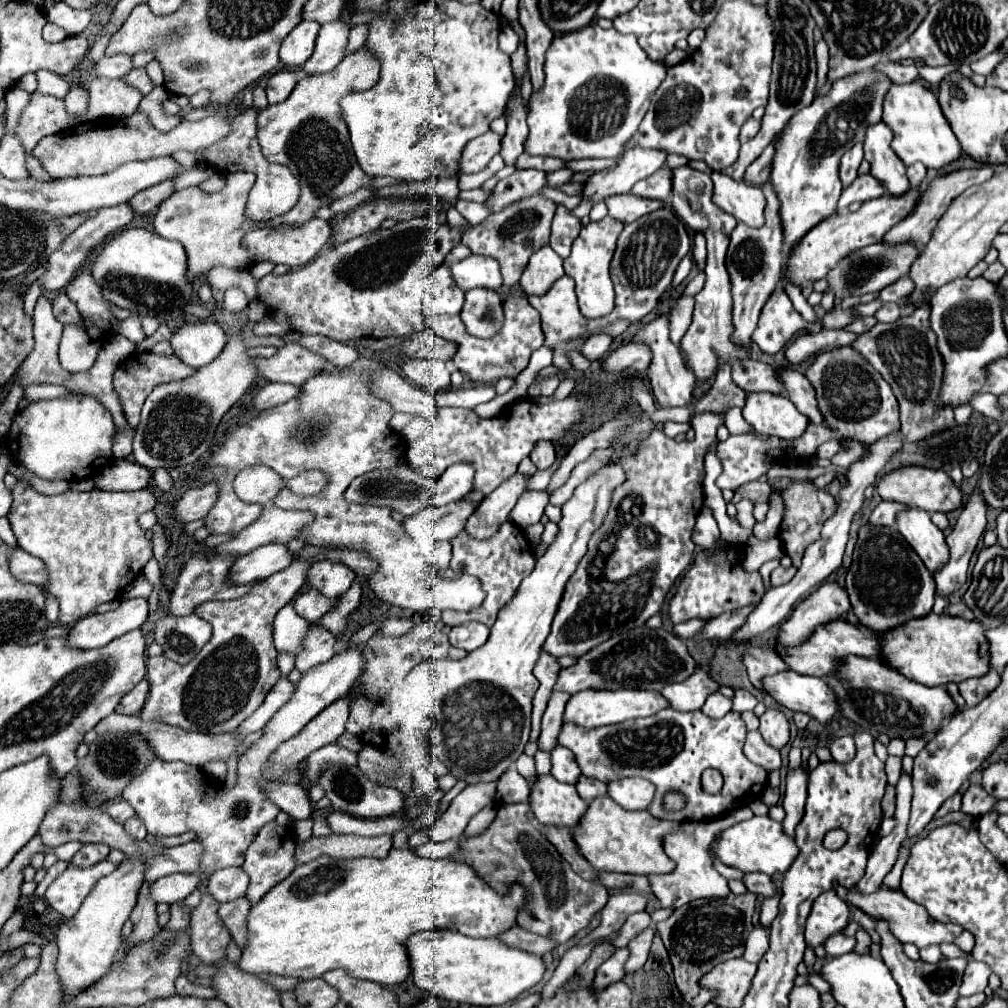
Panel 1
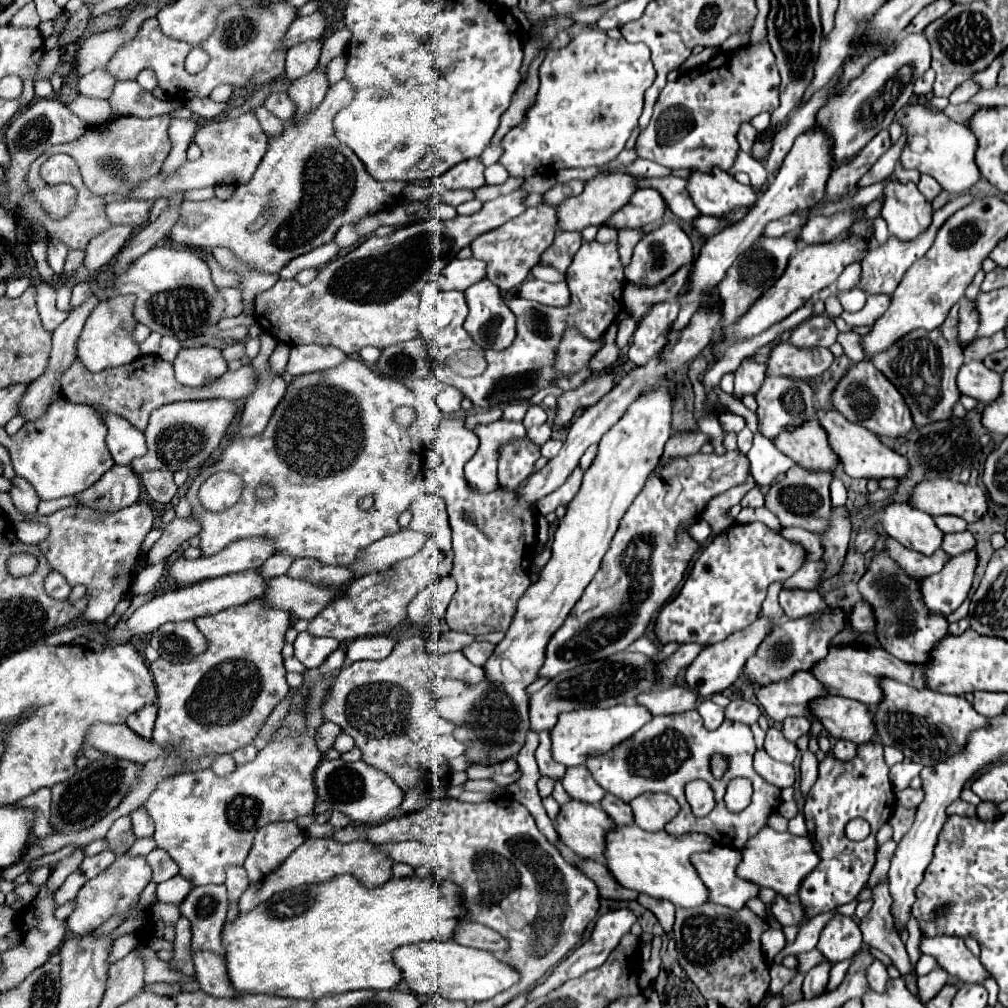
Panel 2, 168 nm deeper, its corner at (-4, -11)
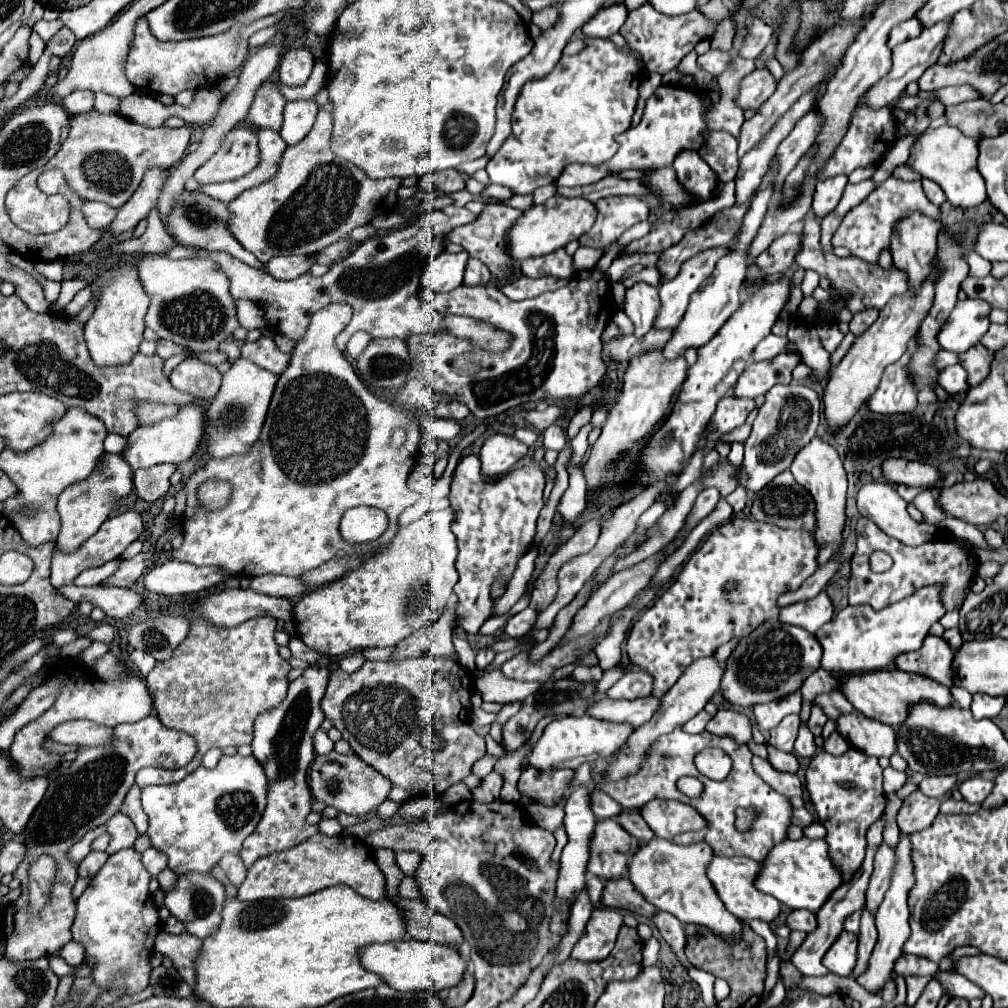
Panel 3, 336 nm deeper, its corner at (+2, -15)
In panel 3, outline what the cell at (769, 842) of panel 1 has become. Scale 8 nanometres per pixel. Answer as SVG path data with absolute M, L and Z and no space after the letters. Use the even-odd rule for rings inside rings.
M809 838L783 840L769 850L753 884L759 892L775 896L791 910L805 908L817 912L825 904L825 900L833 894L833 890L839 888L841 874L837 872L837 868L833 868L827 856L825 840L809 840Z

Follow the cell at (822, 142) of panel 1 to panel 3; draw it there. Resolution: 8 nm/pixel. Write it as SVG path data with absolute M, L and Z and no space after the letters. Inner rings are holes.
M941 22L941 24L935 24L931 28L925 28L921 32L921 36L907 40L907 42L899 44L897 48L893 48L893 66L891 66L889 74L885 74L877 84L873 84L873 88L869 88L869 92L863 98L863 106L871 108L871 110L893 106L897 102L897 98L901 98L905 94L907 84L917 82L921 78L921 74L937 62L937 56L943 48L943 38L945 38L947 26L949 26L949 22Z

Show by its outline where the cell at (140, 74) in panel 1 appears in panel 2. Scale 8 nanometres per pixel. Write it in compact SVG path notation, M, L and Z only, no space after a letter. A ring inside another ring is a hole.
M118 81L109 98L109 104L117 116L151 118L157 114L169 114L177 110L171 100L159 100L151 92L145 92L136 81Z

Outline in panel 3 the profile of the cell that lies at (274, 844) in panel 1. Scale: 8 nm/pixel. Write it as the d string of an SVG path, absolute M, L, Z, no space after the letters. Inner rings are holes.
M309 666L297 680L289 684L285 700L279 706L259 714L255 720L255 734L251 742L253 756L263 764L271 784L265 814L255 832L245 838L243 850L239 854L247 868L251 868L255 860L269 856L271 852L289 850L317 834L317 826L309 826L305 822L305 816L311 812L313 800L307 784L307 768L315 758L313 734L325 718L319 702L325 694L329 674L331 672L327 666Z

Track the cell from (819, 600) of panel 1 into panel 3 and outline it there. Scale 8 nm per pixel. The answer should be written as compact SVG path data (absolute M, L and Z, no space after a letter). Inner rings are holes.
M765 622L741 638L735 652L727 660L729 664L721 680L723 698L731 704L747 708L761 702L779 700L799 690L803 680L819 668L821 644L815 634L809 634L801 626Z

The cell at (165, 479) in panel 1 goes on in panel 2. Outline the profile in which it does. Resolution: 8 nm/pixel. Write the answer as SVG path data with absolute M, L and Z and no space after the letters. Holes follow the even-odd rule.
M151 470L141 474L141 482L147 494L161 504L167 504L177 494L177 484L173 482L173 474L169 470Z

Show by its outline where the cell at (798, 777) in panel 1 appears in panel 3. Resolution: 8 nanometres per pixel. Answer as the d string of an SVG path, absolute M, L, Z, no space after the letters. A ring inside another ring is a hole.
M803 724L799 728L799 736L795 740L795 750L793 750L799 758L811 758L815 754L815 742L813 742L813 734L809 732L809 728Z

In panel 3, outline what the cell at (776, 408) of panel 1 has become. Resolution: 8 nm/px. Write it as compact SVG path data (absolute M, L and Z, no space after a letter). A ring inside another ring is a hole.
M817 436L809 444L805 444L805 448L801 448L797 452L797 456L793 458L793 464L789 466L789 472L793 474L793 478L801 486L805 486L811 492L811 496L817 504L817 508L815 508L815 516L817 516L815 538L817 538L817 542L827 544L827 546L821 546L821 550L819 550L819 564L823 564L825 560L829 560L837 552L837 548L841 544L843 524L845 524L847 476L845 476L845 470L843 470L843 462L839 460L839 454L831 444L827 444L825 440L821 440Z

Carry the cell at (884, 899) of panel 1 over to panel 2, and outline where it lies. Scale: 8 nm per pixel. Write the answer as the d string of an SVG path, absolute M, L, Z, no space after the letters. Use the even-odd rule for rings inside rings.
M935 936L921 940L921 952L933 956L953 978L961 982L981 984L991 974L983 968L981 960L973 956L963 938L955 936Z

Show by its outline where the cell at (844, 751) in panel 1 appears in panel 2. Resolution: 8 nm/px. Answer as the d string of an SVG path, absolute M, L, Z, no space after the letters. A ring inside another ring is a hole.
M837 740L835 746L831 748L831 754L839 760L853 760L857 754L857 746L853 742L847 742L847 740Z

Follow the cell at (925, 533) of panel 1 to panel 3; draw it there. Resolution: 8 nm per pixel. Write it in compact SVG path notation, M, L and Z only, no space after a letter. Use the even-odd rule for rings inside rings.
M869 482L869 484L865 484L857 494L857 508L859 508L861 516L875 522L887 536L899 540L905 546L921 546L921 544L931 542L931 540L937 538L937 528L927 524L927 522L915 522L907 514L907 502L887 482Z

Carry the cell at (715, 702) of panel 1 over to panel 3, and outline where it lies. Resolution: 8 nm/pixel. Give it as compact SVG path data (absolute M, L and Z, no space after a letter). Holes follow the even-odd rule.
M703 710L703 712L699 712L693 720L689 720L689 722L685 724L685 732L693 732L693 734L703 732L703 730L705 730L705 726L707 726L707 722L709 722L711 718L713 718L713 716L711 716L711 714L707 714L705 710Z

